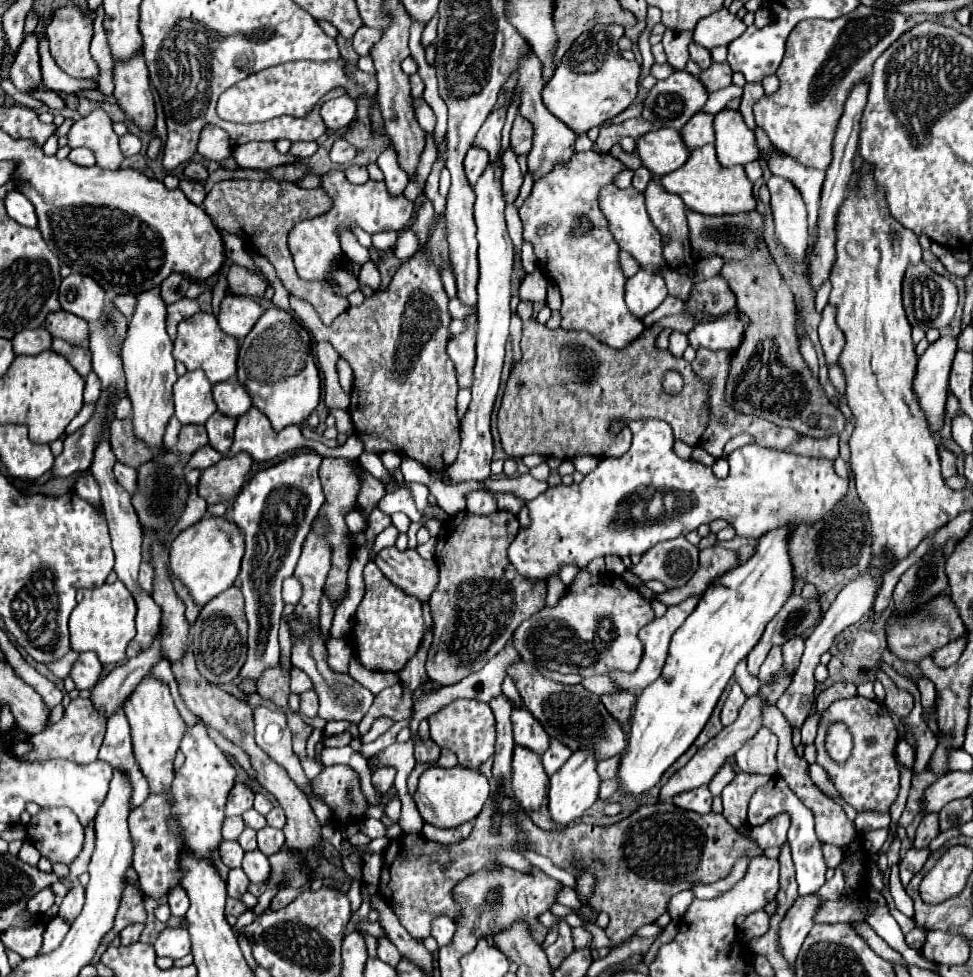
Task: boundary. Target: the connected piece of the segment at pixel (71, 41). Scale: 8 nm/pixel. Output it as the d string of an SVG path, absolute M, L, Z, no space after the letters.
M63 7L57 9L51 23L47 25L47 39L49 39L49 51L51 57L57 61L57 65L75 79L95 79L99 75L99 69L89 53L91 39L93 39L93 21L85 17L85 13L77 7Z

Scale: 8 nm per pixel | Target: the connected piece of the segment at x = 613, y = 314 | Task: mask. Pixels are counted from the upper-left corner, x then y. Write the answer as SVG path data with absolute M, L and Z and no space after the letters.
M585 151L585 153L573 155L571 163L563 167L559 165L555 169L557 171L553 171L551 175L545 175L543 179L535 183L533 197L527 197L523 207L519 209L519 215L523 221L523 237L525 241L533 243L535 255L541 261L541 269L545 271L545 275L553 279L561 289L561 297L563 297L561 327L585 329L591 335L595 335L599 341L607 343L609 347L623 349L643 333L645 325L639 319L635 319L627 311L627 305L623 303L625 277L617 261L619 245L611 239L611 235L607 235L607 223L603 223L603 213L599 211L595 203L595 195L599 193L599 189L611 183L613 175L623 169L623 163L615 159L611 153L599 155L595 151Z

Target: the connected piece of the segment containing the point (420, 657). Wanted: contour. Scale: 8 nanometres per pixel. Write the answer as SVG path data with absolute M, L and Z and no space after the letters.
M429 629L424 635L420 648L415 656L398 673L400 681L405 683L411 691L415 691L429 679L425 669L425 663L432 640L432 632Z

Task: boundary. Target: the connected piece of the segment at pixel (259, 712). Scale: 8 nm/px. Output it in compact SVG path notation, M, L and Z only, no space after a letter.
M257 707L253 711L255 717L255 741L257 745L295 781L297 787L303 789L304 785L311 787L311 780L307 778L301 761L295 757L291 749L291 731L287 729L287 721L283 713L269 711L265 707Z

